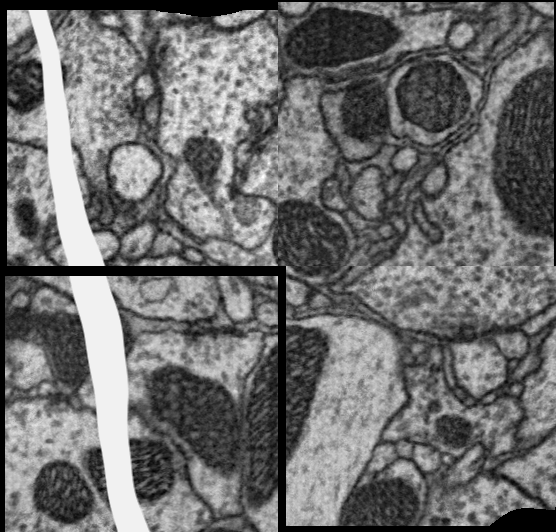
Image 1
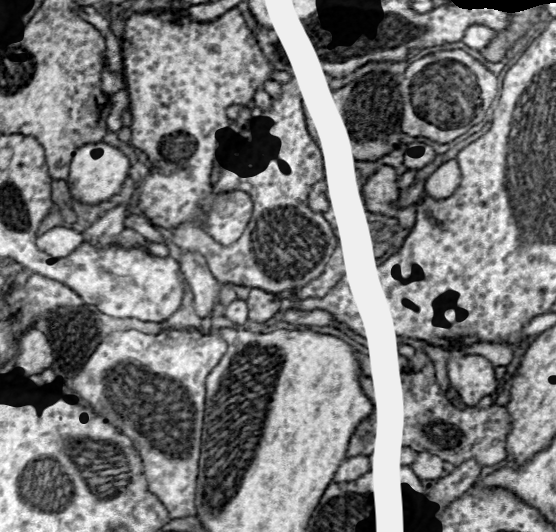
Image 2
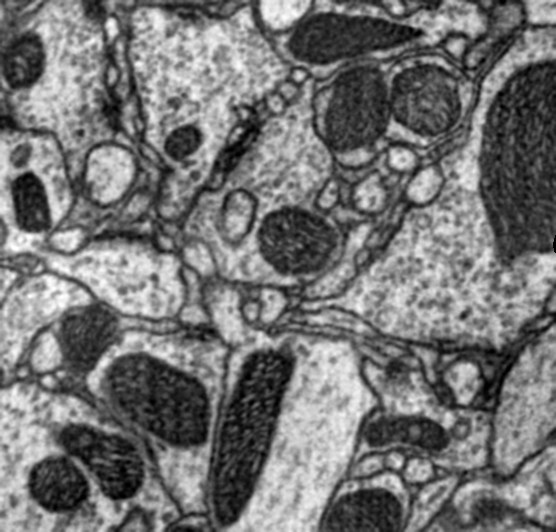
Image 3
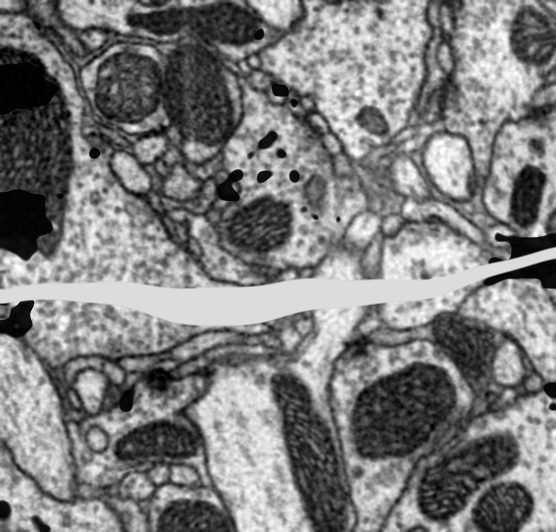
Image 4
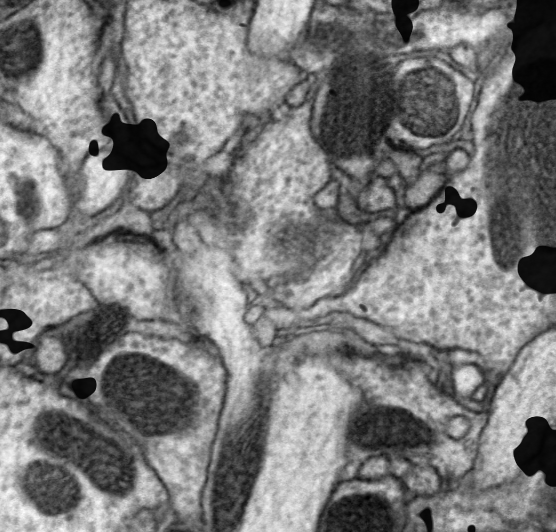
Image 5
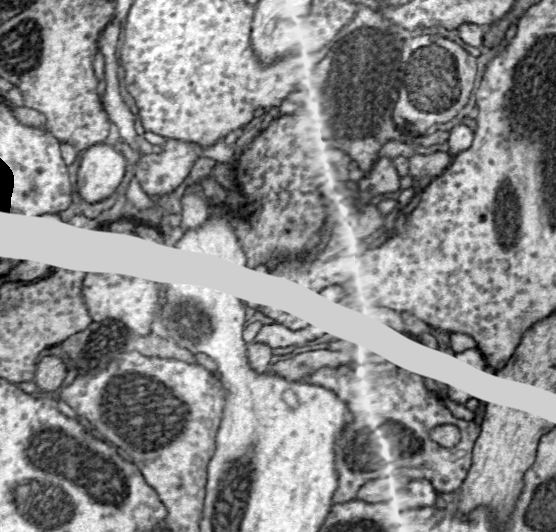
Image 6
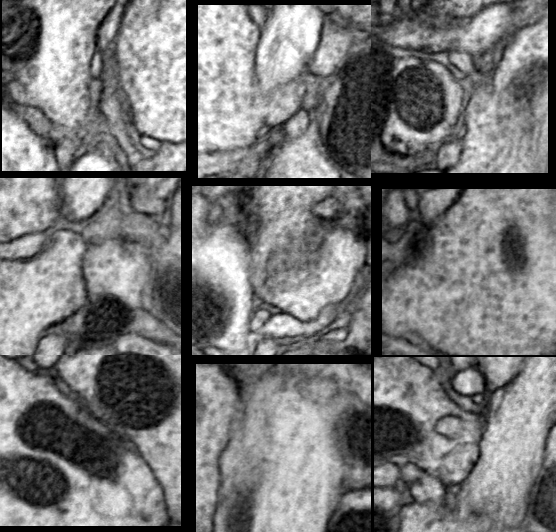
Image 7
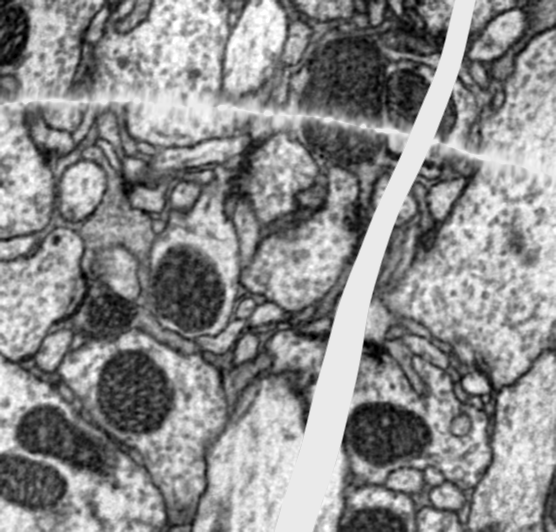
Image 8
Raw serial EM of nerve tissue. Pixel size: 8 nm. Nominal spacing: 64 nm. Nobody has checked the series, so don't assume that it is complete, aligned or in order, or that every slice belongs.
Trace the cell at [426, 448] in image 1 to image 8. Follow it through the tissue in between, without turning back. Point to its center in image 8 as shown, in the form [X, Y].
[446, 496]

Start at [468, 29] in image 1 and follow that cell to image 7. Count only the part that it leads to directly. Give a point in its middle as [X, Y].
[463, 62]

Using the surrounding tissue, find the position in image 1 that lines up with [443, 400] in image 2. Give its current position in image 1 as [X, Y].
[449, 394]

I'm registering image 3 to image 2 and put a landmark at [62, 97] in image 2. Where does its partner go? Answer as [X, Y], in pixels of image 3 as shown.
[75, 94]

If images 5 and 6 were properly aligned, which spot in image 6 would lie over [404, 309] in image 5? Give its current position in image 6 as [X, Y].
[406, 291]

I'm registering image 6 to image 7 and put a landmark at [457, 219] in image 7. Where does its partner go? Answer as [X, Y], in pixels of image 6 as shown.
[449, 188]

